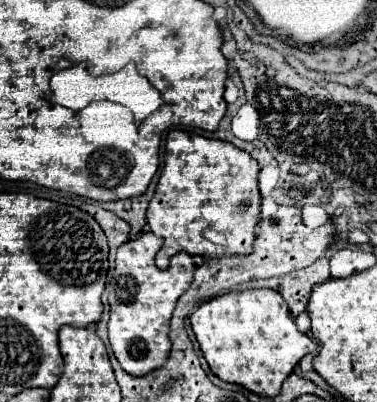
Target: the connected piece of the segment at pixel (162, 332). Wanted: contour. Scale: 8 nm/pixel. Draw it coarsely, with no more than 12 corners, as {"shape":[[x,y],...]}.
{"shape":[[151,231],[117,249],[109,343],[147,375],[169,355],[169,319],[193,281],[189,253],[155,265]]}

